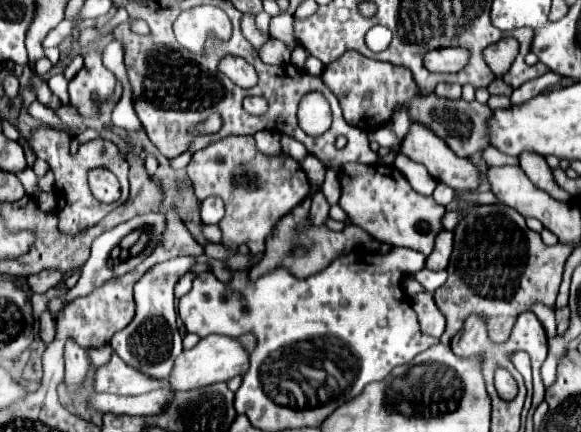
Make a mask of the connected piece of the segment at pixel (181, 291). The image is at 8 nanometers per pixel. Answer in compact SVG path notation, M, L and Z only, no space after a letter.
M189 272L189 274L181 276L181 278L179 278L179 282L177 282L177 286L175 286L175 296L177 296L177 298L185 296L185 294L191 290L191 284L193 284L193 280L195 280L195 278L197 278L197 274L195 274L195 272Z

